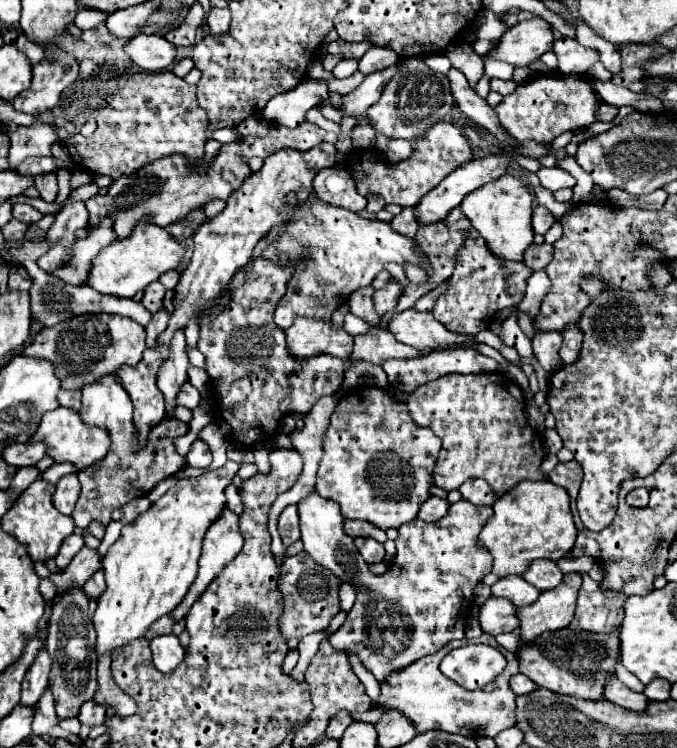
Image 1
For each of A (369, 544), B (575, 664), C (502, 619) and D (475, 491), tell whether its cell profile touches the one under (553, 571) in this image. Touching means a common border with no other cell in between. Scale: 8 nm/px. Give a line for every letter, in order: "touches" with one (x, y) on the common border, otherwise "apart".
A: apart
B: apart
C: apart
D: apart

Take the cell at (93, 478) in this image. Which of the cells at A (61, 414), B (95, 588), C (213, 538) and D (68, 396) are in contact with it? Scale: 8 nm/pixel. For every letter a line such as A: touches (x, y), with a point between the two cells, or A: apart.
A: touches (99, 427)
B: apart
C: apart
D: touches (80, 400)

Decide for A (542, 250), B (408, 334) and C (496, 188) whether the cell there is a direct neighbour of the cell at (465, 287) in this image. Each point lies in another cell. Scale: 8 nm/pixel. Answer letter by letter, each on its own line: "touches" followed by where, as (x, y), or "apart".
A: touches (527, 266)
B: touches (446, 327)
C: touches (491, 251)

